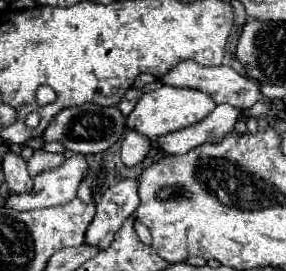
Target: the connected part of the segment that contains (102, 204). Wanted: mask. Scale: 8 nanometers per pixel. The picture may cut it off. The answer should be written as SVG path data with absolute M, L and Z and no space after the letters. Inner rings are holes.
M121 180L97 200L97 214L87 228L87 244L105 250L121 224L137 210L137 180Z

